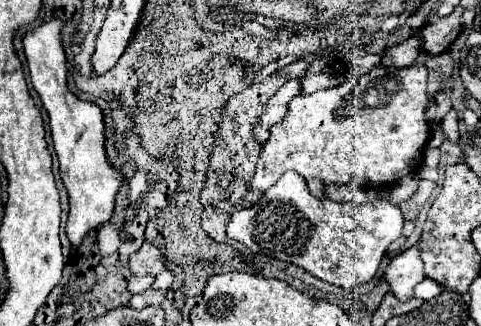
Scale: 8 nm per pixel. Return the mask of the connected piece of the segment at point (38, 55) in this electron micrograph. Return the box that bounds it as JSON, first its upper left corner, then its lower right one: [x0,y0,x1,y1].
[22,19,124,249]

